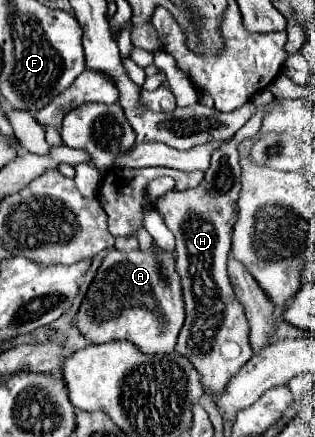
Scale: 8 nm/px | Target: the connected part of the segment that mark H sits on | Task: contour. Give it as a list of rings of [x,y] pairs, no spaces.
[[[271,102],[261,106],[253,120],[249,120],[249,124],[245,124],[243,130],[225,144],[225,148],[213,152],[211,166],[199,186],[189,190],[169,190],[157,198],[157,210],[175,236],[177,270],[181,274],[187,312],[175,352],[185,356],[197,368],[203,390],[213,398],[223,394],[233,374],[237,374],[253,356],[247,342],[247,320],[227,278],[227,254],[231,248],[231,228],[237,220],[237,200],[241,192],[237,144],[261,128],[261,120],[269,106]]]

